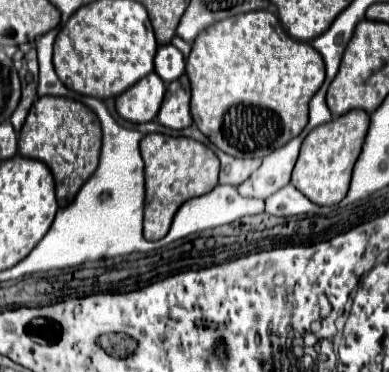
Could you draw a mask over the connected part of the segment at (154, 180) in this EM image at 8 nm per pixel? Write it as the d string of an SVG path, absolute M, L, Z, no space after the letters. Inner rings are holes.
M162 133L144 135L140 141L142 159L146 163L146 203L144 203L144 237L148 241L162 239L178 207L198 195L212 191L218 185L220 161L206 145L188 137L170 137Z

